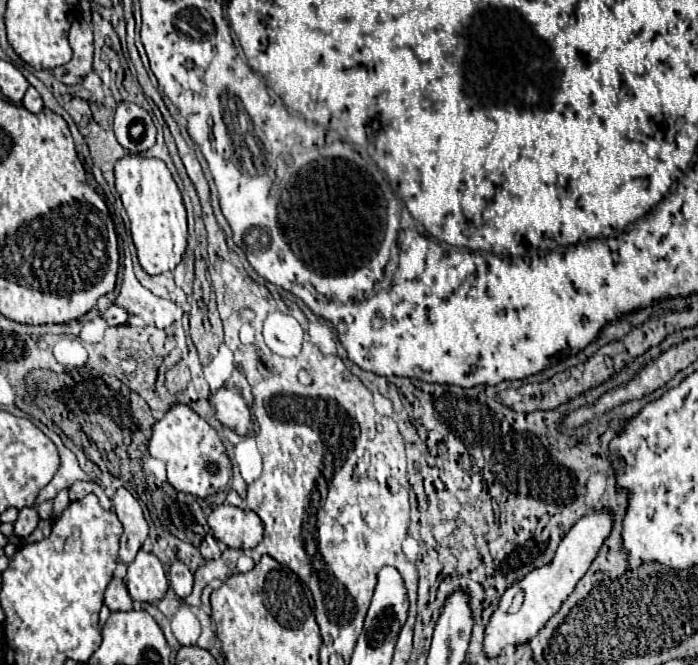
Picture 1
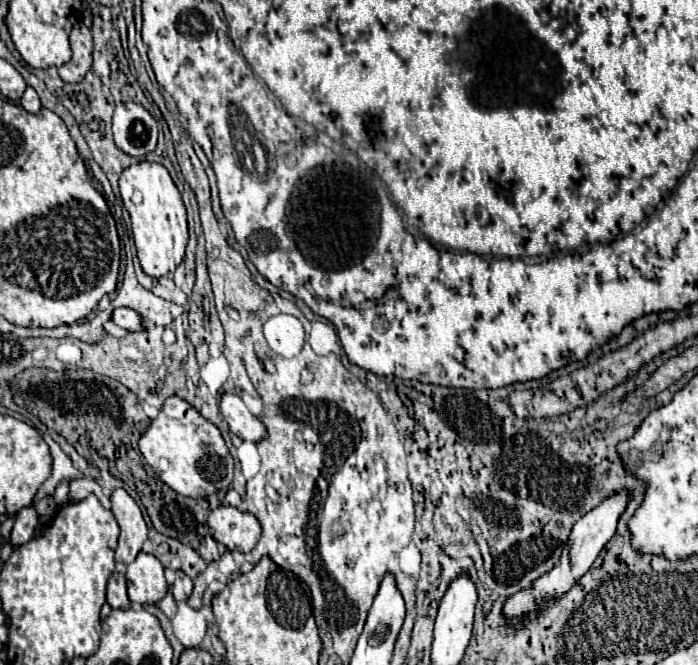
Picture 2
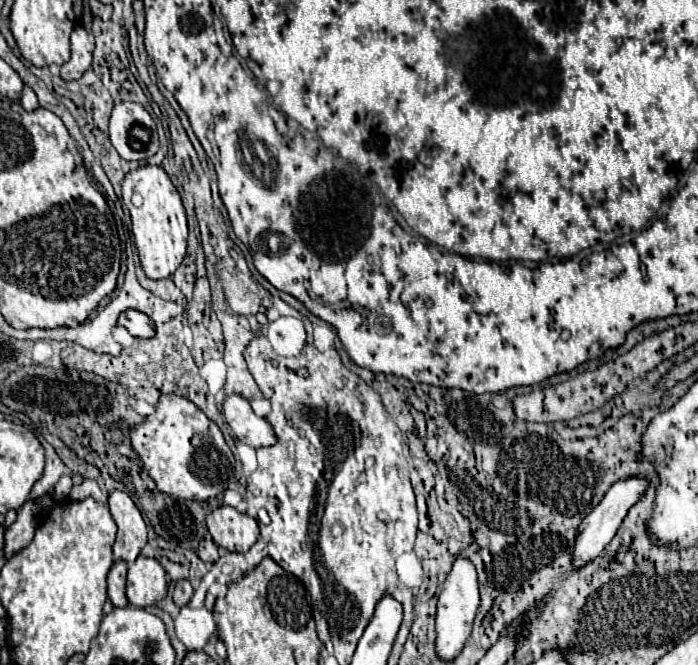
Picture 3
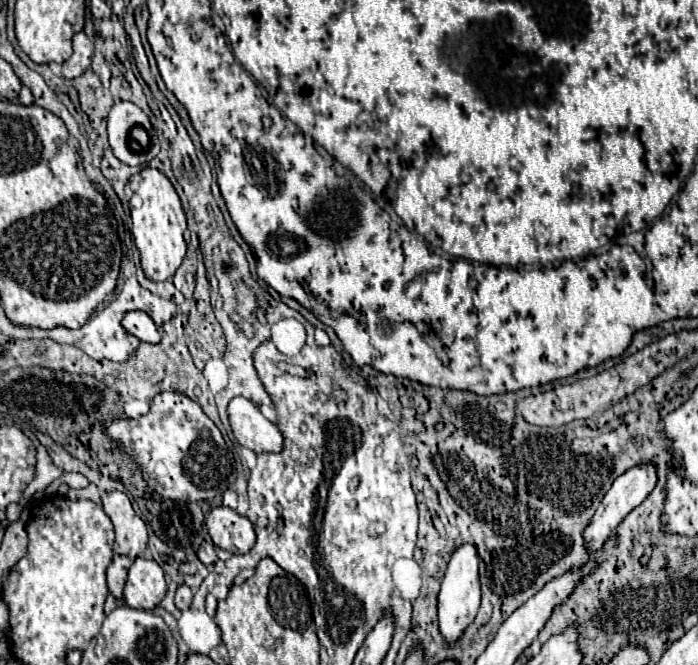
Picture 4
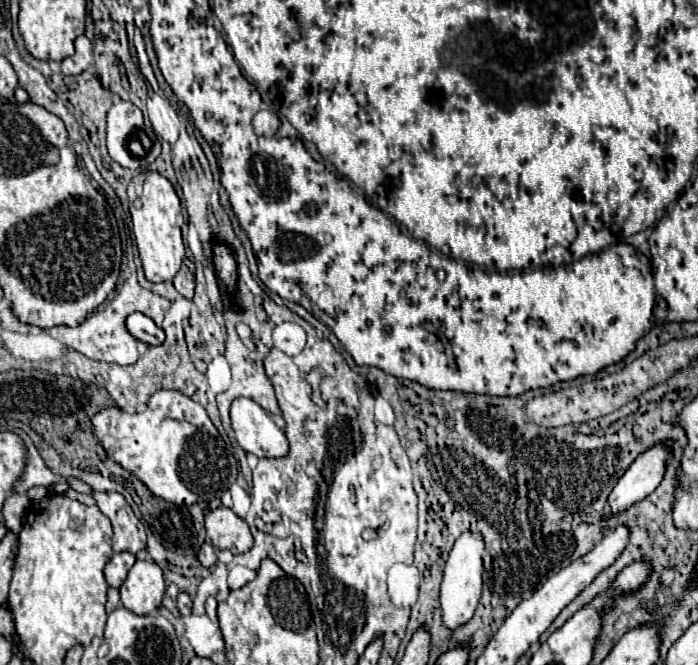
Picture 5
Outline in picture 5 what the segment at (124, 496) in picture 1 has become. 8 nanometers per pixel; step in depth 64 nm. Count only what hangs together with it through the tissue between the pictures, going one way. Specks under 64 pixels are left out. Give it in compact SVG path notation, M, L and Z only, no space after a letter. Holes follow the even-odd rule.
M68 477L66 481L72 489L92 494L100 512L110 518L114 528L114 536L112 536L114 552L128 550L136 554L138 550L146 548L144 526L136 518L136 514L132 512L132 508L128 506L128 502L120 492L95 492L88 484L74 477Z

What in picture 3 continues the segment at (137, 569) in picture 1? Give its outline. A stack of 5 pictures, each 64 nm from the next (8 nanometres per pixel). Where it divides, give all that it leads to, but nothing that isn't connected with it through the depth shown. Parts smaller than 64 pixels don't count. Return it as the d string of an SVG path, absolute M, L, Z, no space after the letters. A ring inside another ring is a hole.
M138 556L134 564L128 566L126 596L132 606L152 606L166 596L166 572L156 558Z

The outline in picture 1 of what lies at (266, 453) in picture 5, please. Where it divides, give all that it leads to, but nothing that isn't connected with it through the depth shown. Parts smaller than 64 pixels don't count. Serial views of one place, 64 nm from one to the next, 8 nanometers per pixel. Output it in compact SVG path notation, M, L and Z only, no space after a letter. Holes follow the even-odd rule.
M220 388L216 394L212 394L212 402L214 402L216 418L224 426L228 426L230 430L234 430L240 436L250 436L256 432L250 410L240 394L228 388Z

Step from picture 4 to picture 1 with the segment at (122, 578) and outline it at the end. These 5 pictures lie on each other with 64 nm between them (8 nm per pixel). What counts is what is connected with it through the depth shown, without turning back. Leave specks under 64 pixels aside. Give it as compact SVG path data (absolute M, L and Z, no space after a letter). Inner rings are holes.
M112 578L108 588L106 588L106 596L104 596L104 604L116 612L116 610L132 610L132 598L126 590L126 584L122 578Z

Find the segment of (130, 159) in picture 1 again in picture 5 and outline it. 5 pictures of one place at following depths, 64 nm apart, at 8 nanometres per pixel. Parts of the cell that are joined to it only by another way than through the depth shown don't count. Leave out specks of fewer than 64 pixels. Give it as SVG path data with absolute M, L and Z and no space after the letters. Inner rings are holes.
M144 172L142 186L140 188L136 186L138 182L130 184L128 202L130 202L130 216L134 222L134 236L144 266L144 274L150 282L172 280L180 270L186 253L181 233L185 223L181 202L176 196L174 186L158 172Z

